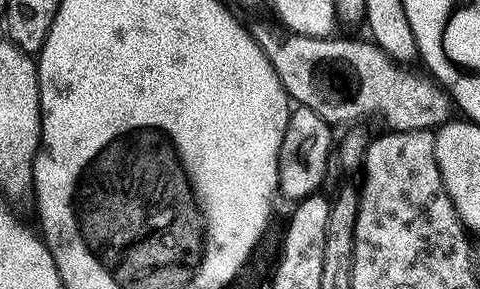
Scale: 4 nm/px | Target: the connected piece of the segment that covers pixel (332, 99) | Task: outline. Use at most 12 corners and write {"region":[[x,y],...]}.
{"region":[[252,25],[294,105],[428,132],[436,80],[377,44]]}

